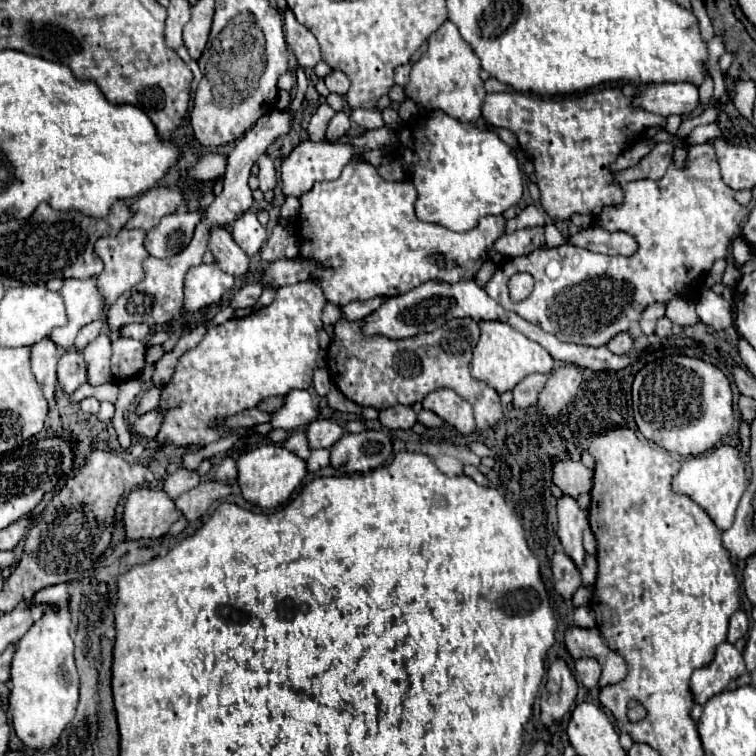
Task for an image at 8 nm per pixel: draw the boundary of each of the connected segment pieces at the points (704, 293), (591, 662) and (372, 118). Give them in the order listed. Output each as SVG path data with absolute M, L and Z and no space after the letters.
M703 288L699 292L699 298L695 300L697 306L697 316L707 324L713 326L715 330L727 330L729 326L733 326L733 308L731 304L715 294L709 288Z
M595 658L575 660L575 672L577 672L577 680L587 688L595 688L601 678L601 666Z
M363 108L353 110L351 120L363 130L377 130L383 126L383 118L379 110L363 110Z

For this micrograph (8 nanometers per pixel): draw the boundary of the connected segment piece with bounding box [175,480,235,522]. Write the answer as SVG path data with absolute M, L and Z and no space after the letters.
M205 480L199 486L191 488L189 492L181 494L175 504L179 506L179 510L183 512L183 516L193 522L197 520L215 500L221 500L225 496L229 496L233 492L235 484L229 482L219 482L219 480Z

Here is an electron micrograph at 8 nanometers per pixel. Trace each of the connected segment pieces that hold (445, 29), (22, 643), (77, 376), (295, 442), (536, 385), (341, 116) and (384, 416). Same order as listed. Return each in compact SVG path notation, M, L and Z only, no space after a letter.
M445 20L431 36L425 56L421 56L411 70L411 80L405 86L405 94L421 106L433 110L443 110L447 116L459 122L475 122L481 118L481 108L485 100L483 80L479 78L481 62L473 50L459 36L457 26L451 20Z
M53 584L39 590L31 604L57 604L57 610L47 610L29 632L17 642L11 664L11 694L9 712L15 734L31 750L47 750L53 746L63 728L73 720L79 700L79 676L73 662L73 640L69 636L69 586Z
M69 350L59 358L57 380L59 380L59 388L65 394L73 394L81 384L87 382L87 366L79 350Z
M303 430L291 432L289 438L285 440L285 446L287 446L289 450L295 450L295 454L299 454L301 458L309 458L309 456L311 456L309 440L307 440L307 436L303 436Z
M531 374L525 380L521 380L515 388L513 388L513 406L515 408L529 408L535 406L539 392L543 390L547 382L545 374Z
M337 112L335 118L331 118L331 122L329 122L327 130L325 130L325 142L335 142L341 136L345 136L347 130L349 130L349 124L351 124L349 116L345 112Z
M393 406L379 412L379 422L385 428L411 428L417 422L417 414L411 406Z

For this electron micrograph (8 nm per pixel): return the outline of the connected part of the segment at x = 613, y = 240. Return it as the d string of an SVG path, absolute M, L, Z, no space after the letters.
M589 226L589 228L579 230L575 234L567 234L565 238L573 246L587 248L591 252L601 252L601 254L631 256L637 250L637 242L629 234L625 234L625 232L607 232L599 226Z

